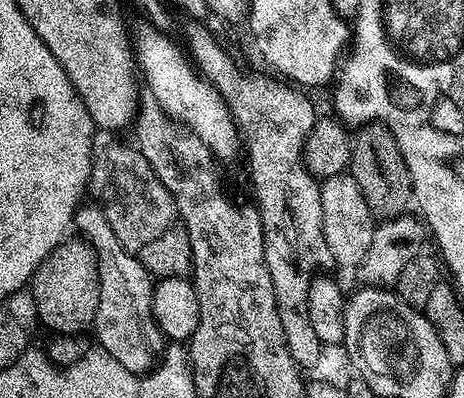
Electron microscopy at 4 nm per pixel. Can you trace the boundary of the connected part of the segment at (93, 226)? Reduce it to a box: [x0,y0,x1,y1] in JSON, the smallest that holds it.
[74,202,158,374]

